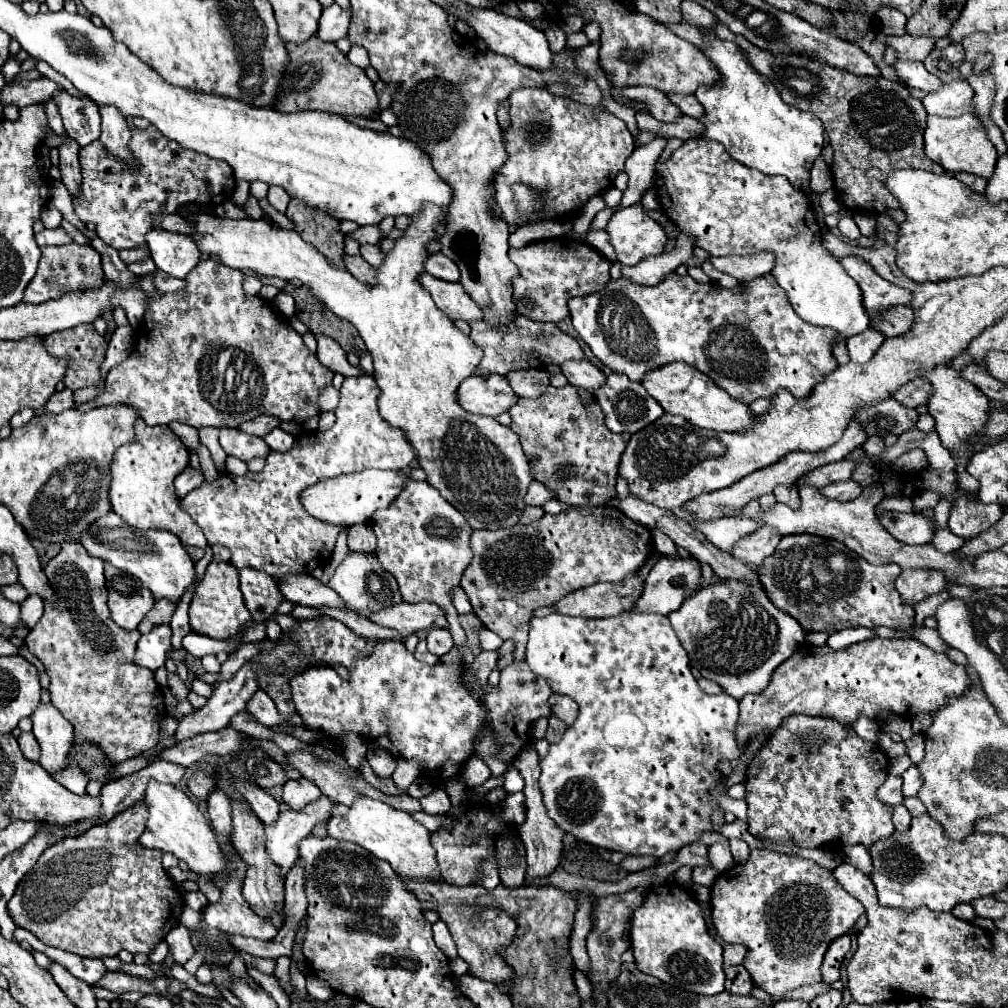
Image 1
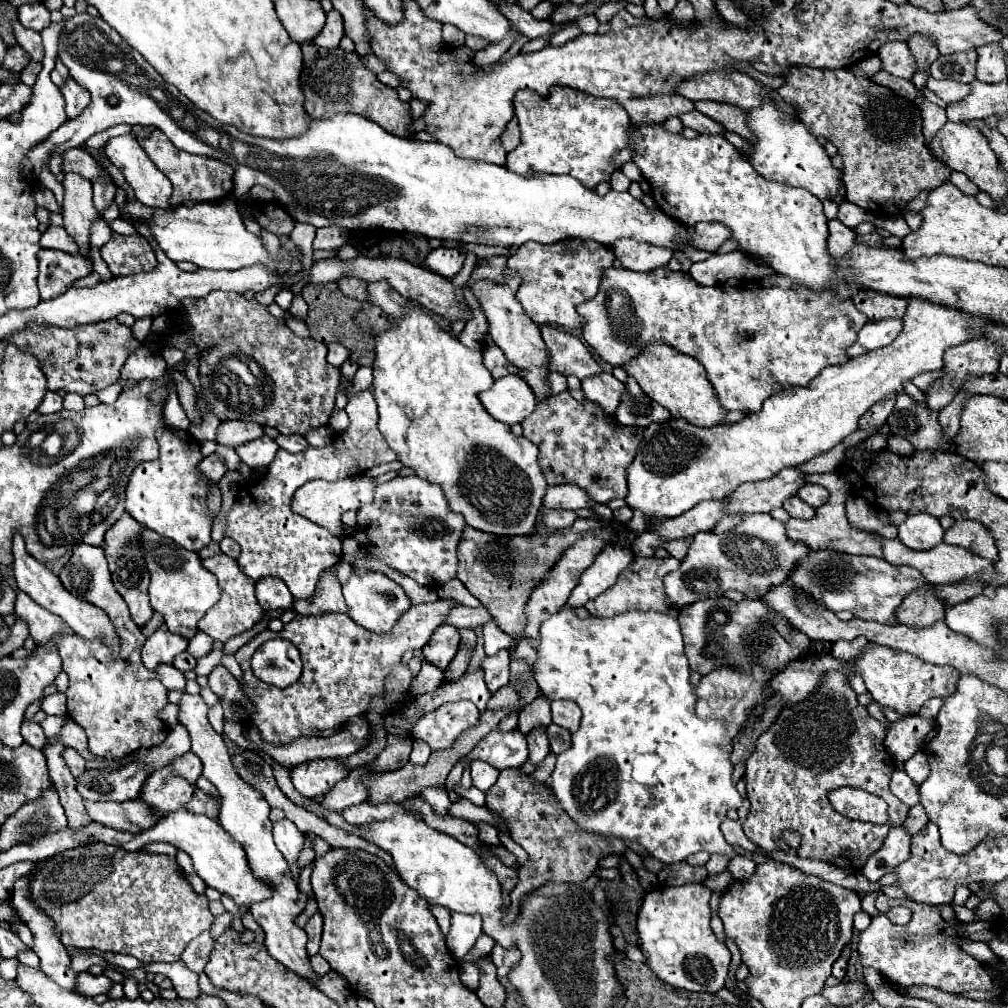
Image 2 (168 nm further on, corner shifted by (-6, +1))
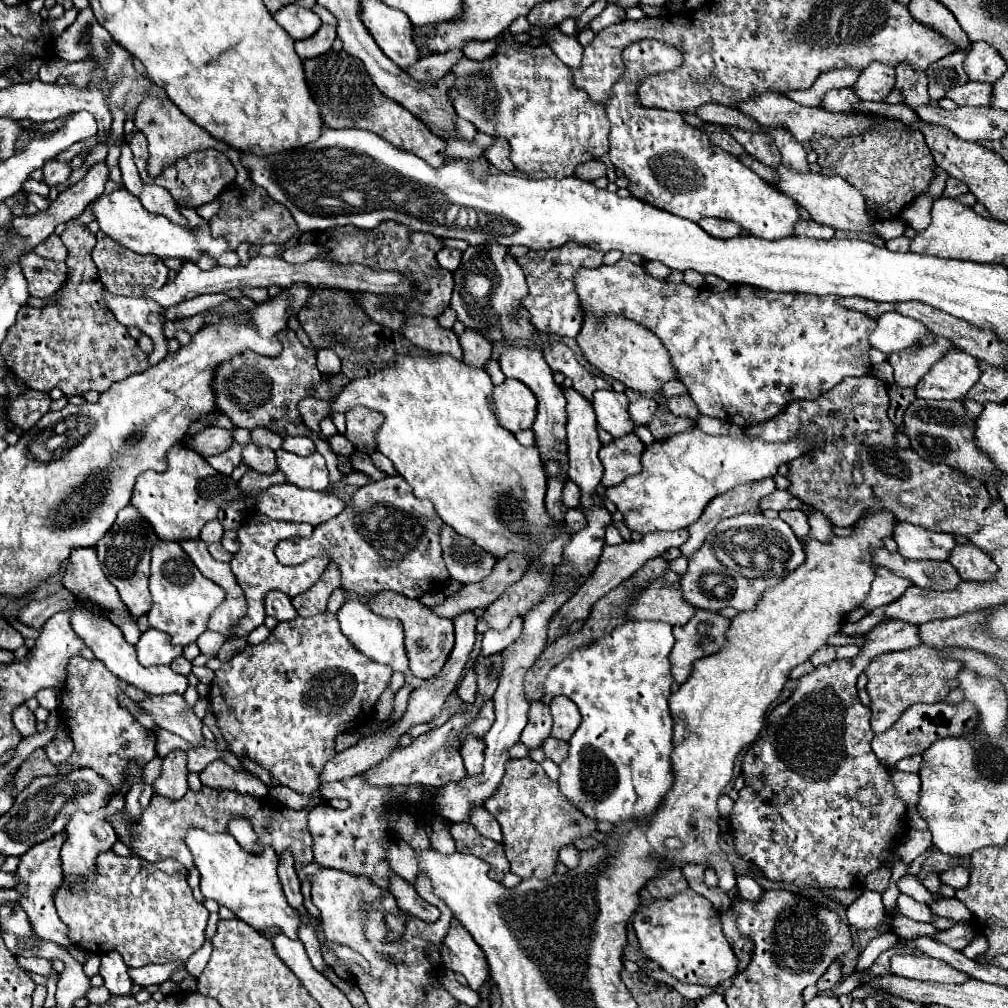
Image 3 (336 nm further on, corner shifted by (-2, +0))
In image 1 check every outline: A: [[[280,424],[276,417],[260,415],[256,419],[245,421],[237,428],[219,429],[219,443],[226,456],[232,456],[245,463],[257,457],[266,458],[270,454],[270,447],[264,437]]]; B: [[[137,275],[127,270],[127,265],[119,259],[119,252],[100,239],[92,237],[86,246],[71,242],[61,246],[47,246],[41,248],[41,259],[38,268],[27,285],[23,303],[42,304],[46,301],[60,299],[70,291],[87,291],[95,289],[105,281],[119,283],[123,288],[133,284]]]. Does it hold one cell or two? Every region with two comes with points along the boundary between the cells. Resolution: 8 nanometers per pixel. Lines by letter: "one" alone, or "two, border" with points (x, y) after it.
A: two, border (236, 428), (250, 434), (263, 438)
B: two, border (90, 244), (99, 254), (105, 279)

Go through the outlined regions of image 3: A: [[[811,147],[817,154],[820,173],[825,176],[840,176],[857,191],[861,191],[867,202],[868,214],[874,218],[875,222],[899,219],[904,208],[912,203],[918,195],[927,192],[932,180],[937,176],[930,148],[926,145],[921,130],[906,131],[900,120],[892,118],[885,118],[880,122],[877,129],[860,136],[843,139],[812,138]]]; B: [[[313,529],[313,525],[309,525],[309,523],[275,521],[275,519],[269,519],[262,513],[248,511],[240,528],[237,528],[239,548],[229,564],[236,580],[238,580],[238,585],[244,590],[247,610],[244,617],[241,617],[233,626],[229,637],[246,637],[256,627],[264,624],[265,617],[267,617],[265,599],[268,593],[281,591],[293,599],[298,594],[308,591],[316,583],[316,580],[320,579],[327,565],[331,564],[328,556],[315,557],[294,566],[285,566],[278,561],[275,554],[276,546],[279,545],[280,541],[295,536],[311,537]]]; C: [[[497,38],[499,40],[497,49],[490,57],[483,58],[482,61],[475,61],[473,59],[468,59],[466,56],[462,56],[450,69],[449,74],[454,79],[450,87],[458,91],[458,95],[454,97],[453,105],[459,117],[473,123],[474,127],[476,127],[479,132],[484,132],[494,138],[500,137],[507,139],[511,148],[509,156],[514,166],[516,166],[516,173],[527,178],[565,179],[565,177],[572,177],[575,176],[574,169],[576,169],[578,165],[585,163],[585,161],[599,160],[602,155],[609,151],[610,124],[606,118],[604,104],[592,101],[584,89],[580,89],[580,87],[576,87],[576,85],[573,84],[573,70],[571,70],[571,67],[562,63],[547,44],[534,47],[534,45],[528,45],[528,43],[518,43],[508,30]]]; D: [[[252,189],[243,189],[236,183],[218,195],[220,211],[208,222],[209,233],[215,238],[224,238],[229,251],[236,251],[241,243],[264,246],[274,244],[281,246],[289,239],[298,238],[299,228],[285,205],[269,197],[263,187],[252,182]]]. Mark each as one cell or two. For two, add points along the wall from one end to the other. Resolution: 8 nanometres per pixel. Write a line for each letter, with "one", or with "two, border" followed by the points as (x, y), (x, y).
A: one
B: one
C: one
D: one

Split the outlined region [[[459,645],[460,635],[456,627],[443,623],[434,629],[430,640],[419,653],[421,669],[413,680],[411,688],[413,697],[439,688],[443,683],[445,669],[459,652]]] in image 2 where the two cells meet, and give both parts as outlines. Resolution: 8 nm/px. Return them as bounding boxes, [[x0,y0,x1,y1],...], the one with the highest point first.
[[419,623,459,670],[411,657,445,697]]

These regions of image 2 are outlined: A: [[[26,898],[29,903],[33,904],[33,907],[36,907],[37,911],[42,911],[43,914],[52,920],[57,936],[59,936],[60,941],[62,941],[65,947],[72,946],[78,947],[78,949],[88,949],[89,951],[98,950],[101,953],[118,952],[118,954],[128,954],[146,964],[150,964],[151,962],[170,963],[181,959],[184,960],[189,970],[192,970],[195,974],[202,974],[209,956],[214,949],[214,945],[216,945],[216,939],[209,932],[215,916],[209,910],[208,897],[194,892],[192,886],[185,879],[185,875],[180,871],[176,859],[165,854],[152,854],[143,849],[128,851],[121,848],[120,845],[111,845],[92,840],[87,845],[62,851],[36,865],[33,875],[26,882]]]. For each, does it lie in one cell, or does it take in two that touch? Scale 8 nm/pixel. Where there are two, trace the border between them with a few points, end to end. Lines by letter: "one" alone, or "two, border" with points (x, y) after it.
A: two, border (208, 931), (204, 930), (194, 937), (181, 952), (181, 958)

